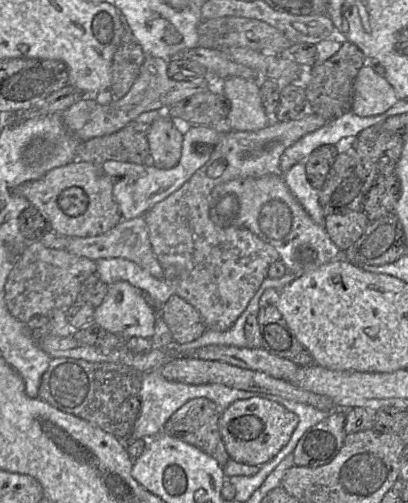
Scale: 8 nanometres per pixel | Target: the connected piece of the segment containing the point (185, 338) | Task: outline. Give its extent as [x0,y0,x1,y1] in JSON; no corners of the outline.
[160,294,207,343]

